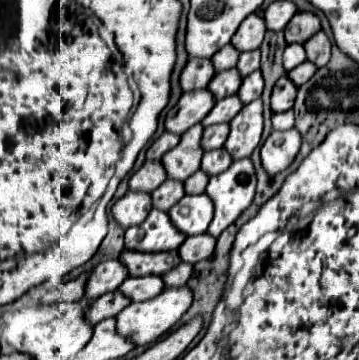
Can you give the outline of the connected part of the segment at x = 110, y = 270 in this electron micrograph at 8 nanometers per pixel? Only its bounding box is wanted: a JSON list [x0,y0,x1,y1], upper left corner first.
[84,260,128,300]

